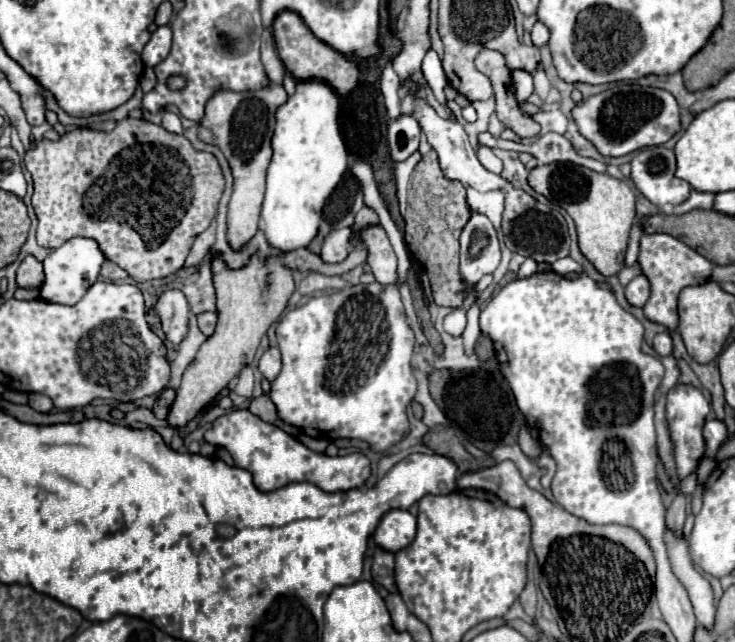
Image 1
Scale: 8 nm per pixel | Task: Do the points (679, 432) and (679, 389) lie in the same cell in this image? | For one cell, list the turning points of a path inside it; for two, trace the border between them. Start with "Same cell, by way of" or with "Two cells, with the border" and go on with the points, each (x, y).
Same cell, by way of (684, 423)

